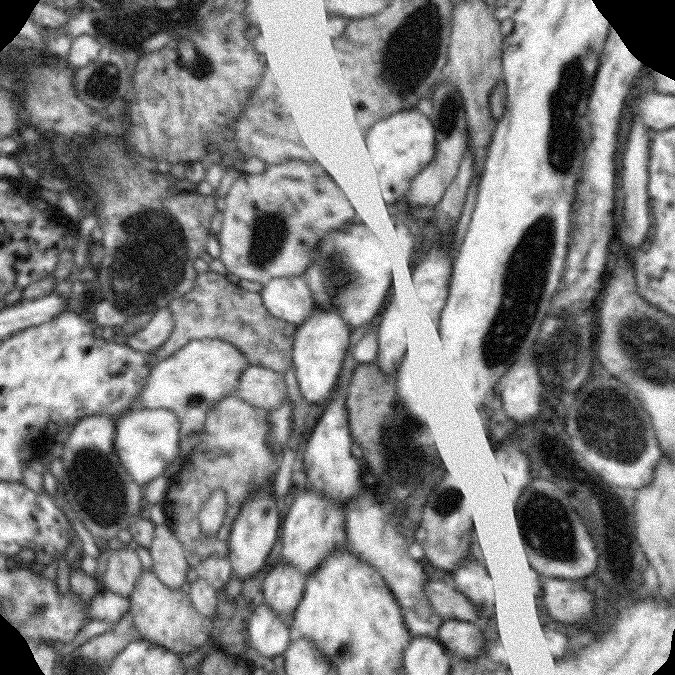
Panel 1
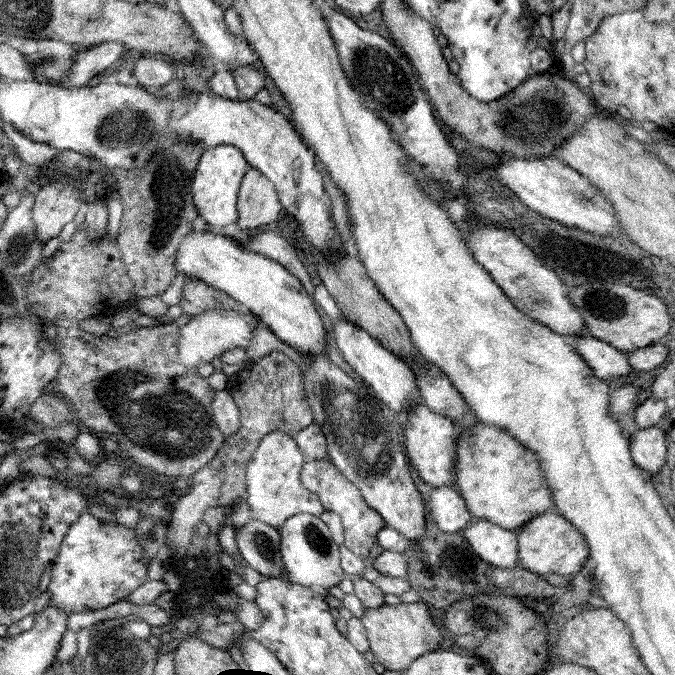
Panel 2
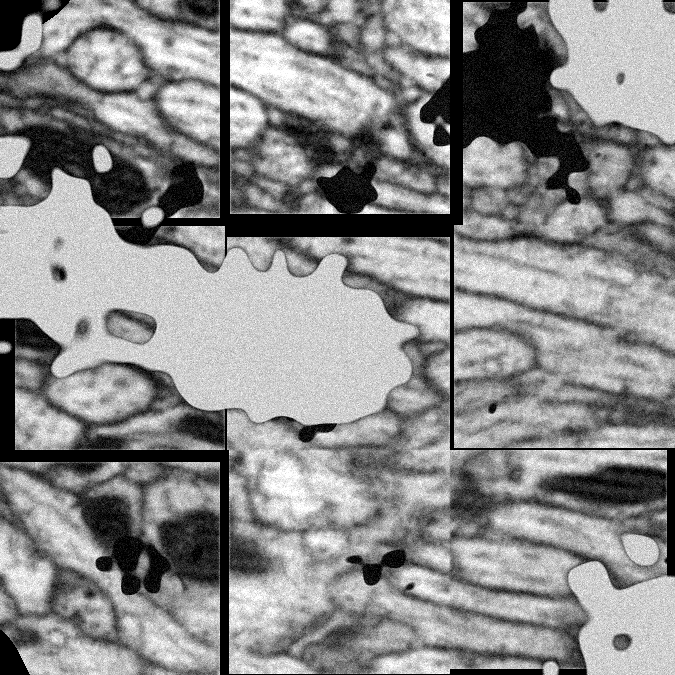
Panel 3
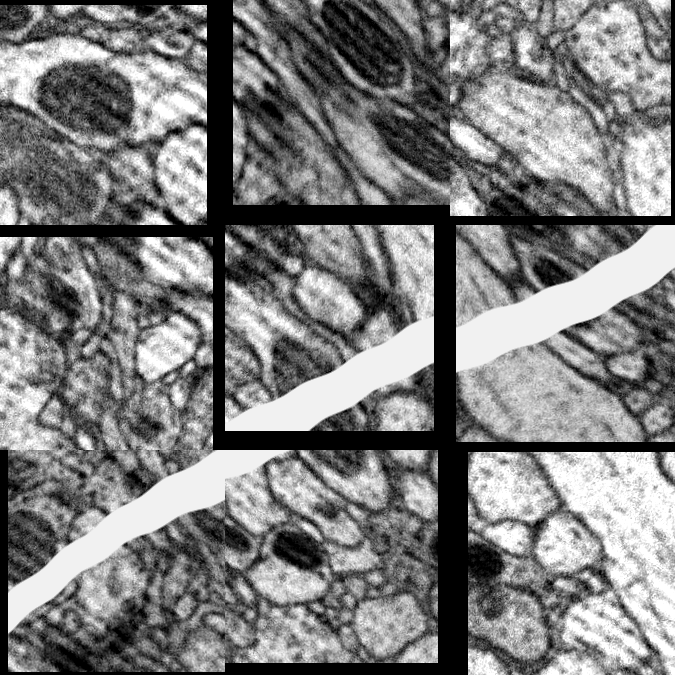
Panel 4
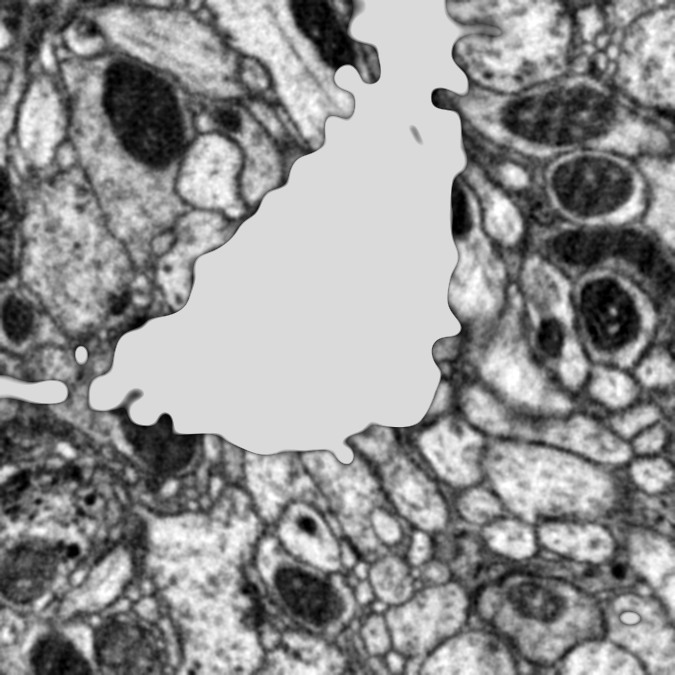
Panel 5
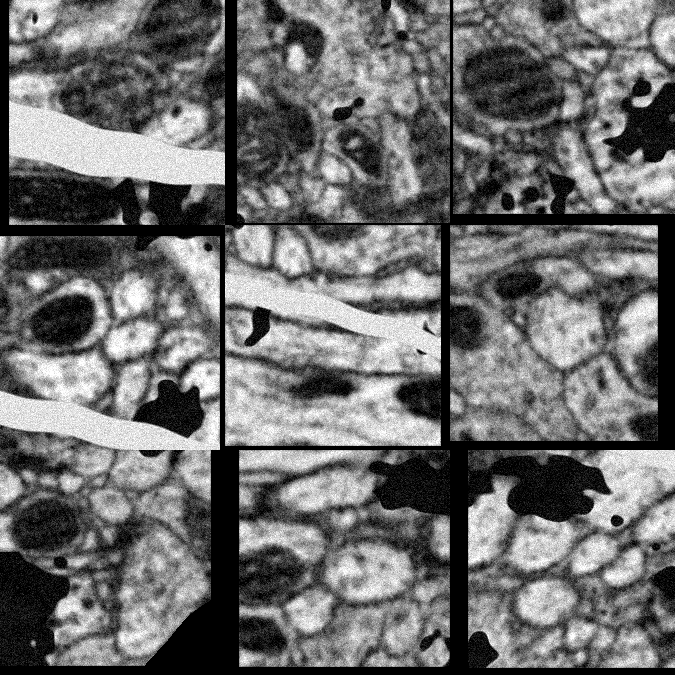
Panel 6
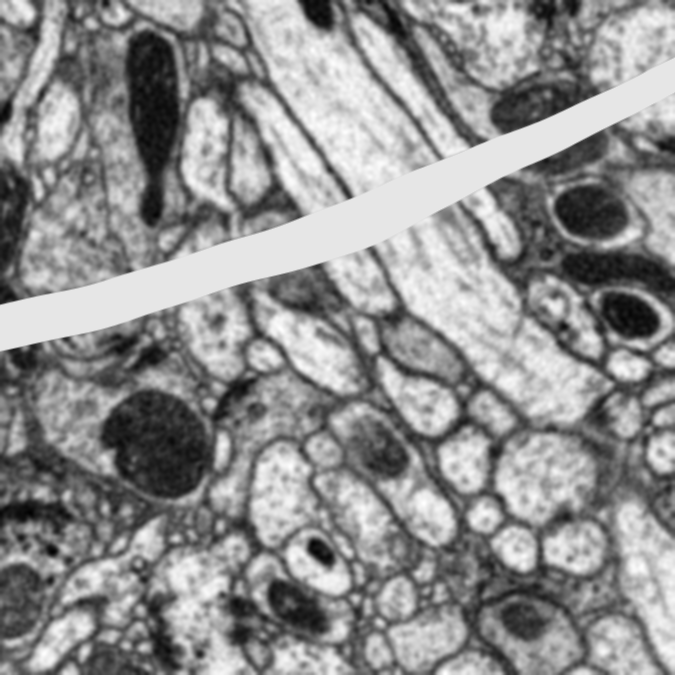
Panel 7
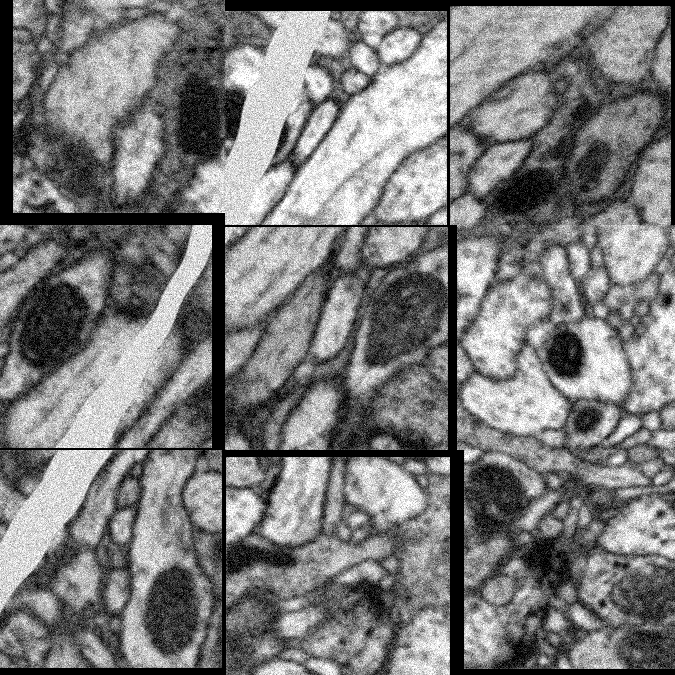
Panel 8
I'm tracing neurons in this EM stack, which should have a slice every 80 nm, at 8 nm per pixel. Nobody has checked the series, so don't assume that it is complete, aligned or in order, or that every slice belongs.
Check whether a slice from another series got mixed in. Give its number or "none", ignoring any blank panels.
3

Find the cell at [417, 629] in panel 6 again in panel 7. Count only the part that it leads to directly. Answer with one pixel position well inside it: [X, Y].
[324, 452]

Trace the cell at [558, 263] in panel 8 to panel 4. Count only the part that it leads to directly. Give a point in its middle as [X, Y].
[343, 561]

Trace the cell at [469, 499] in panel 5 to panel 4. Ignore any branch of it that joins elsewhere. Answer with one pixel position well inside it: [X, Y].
[422, 497]

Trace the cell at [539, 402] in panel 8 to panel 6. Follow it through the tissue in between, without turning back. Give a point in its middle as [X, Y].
[615, 3]

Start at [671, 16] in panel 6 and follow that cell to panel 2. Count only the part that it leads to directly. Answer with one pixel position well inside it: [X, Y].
[311, 558]

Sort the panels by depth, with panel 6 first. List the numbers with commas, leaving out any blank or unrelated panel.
6, 1, 5, 7, 2, 8, 4

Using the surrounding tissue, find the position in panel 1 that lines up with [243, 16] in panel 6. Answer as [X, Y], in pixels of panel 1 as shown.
[232, 12]

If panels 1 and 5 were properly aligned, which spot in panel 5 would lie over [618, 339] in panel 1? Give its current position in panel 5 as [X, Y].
[532, 133]

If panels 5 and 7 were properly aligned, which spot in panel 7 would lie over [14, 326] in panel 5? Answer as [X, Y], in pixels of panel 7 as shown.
[20, 361]

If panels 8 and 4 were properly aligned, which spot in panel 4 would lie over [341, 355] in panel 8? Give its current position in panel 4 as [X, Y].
[301, 307]

